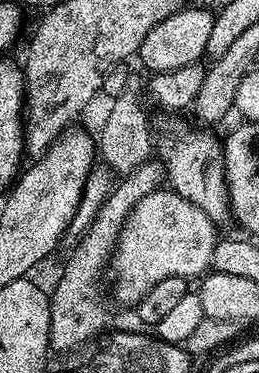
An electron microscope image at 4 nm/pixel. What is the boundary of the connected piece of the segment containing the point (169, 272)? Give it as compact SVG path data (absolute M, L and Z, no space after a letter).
M160 186L145 194L127 213L109 257L109 280L115 283L115 296L123 304L138 305L139 299L161 278L199 278L211 265L217 224L176 192Z

